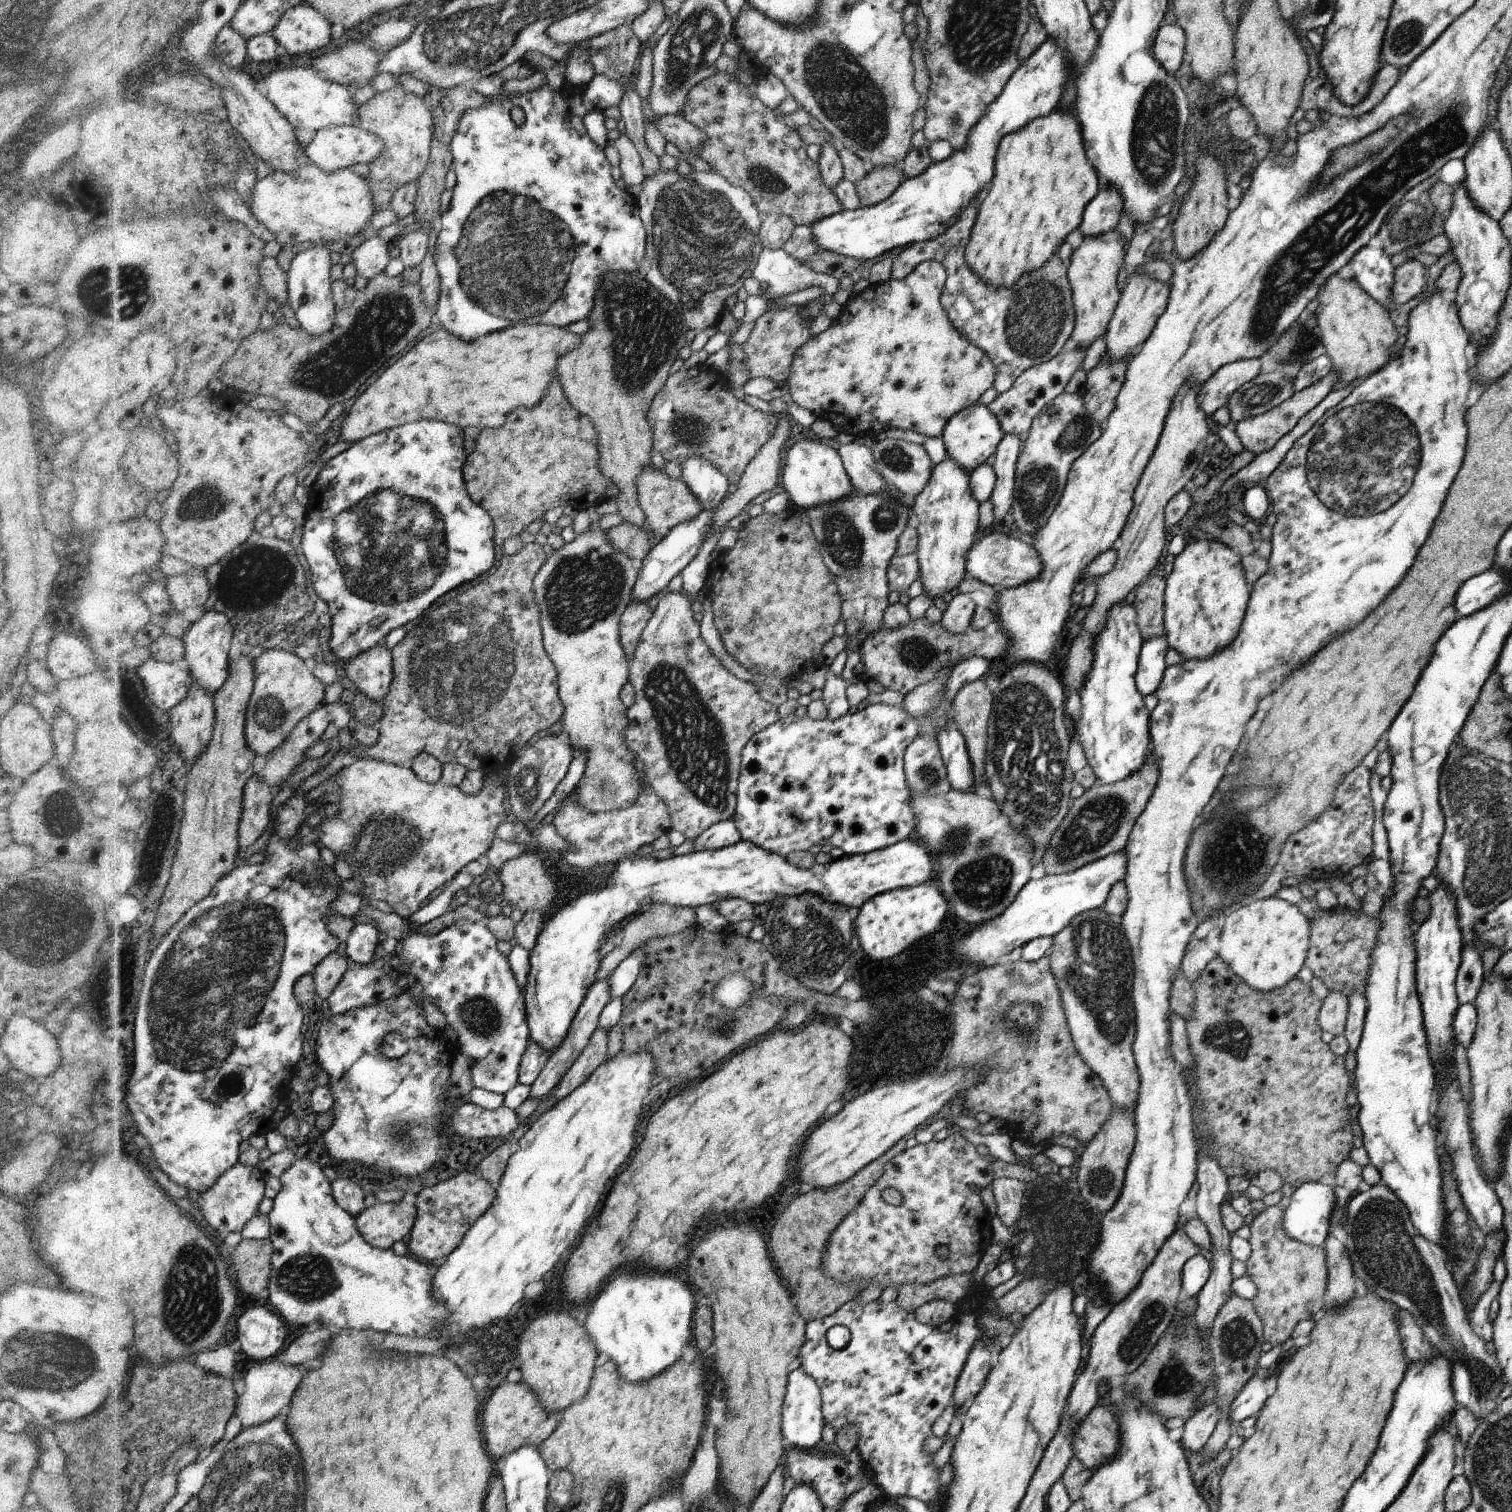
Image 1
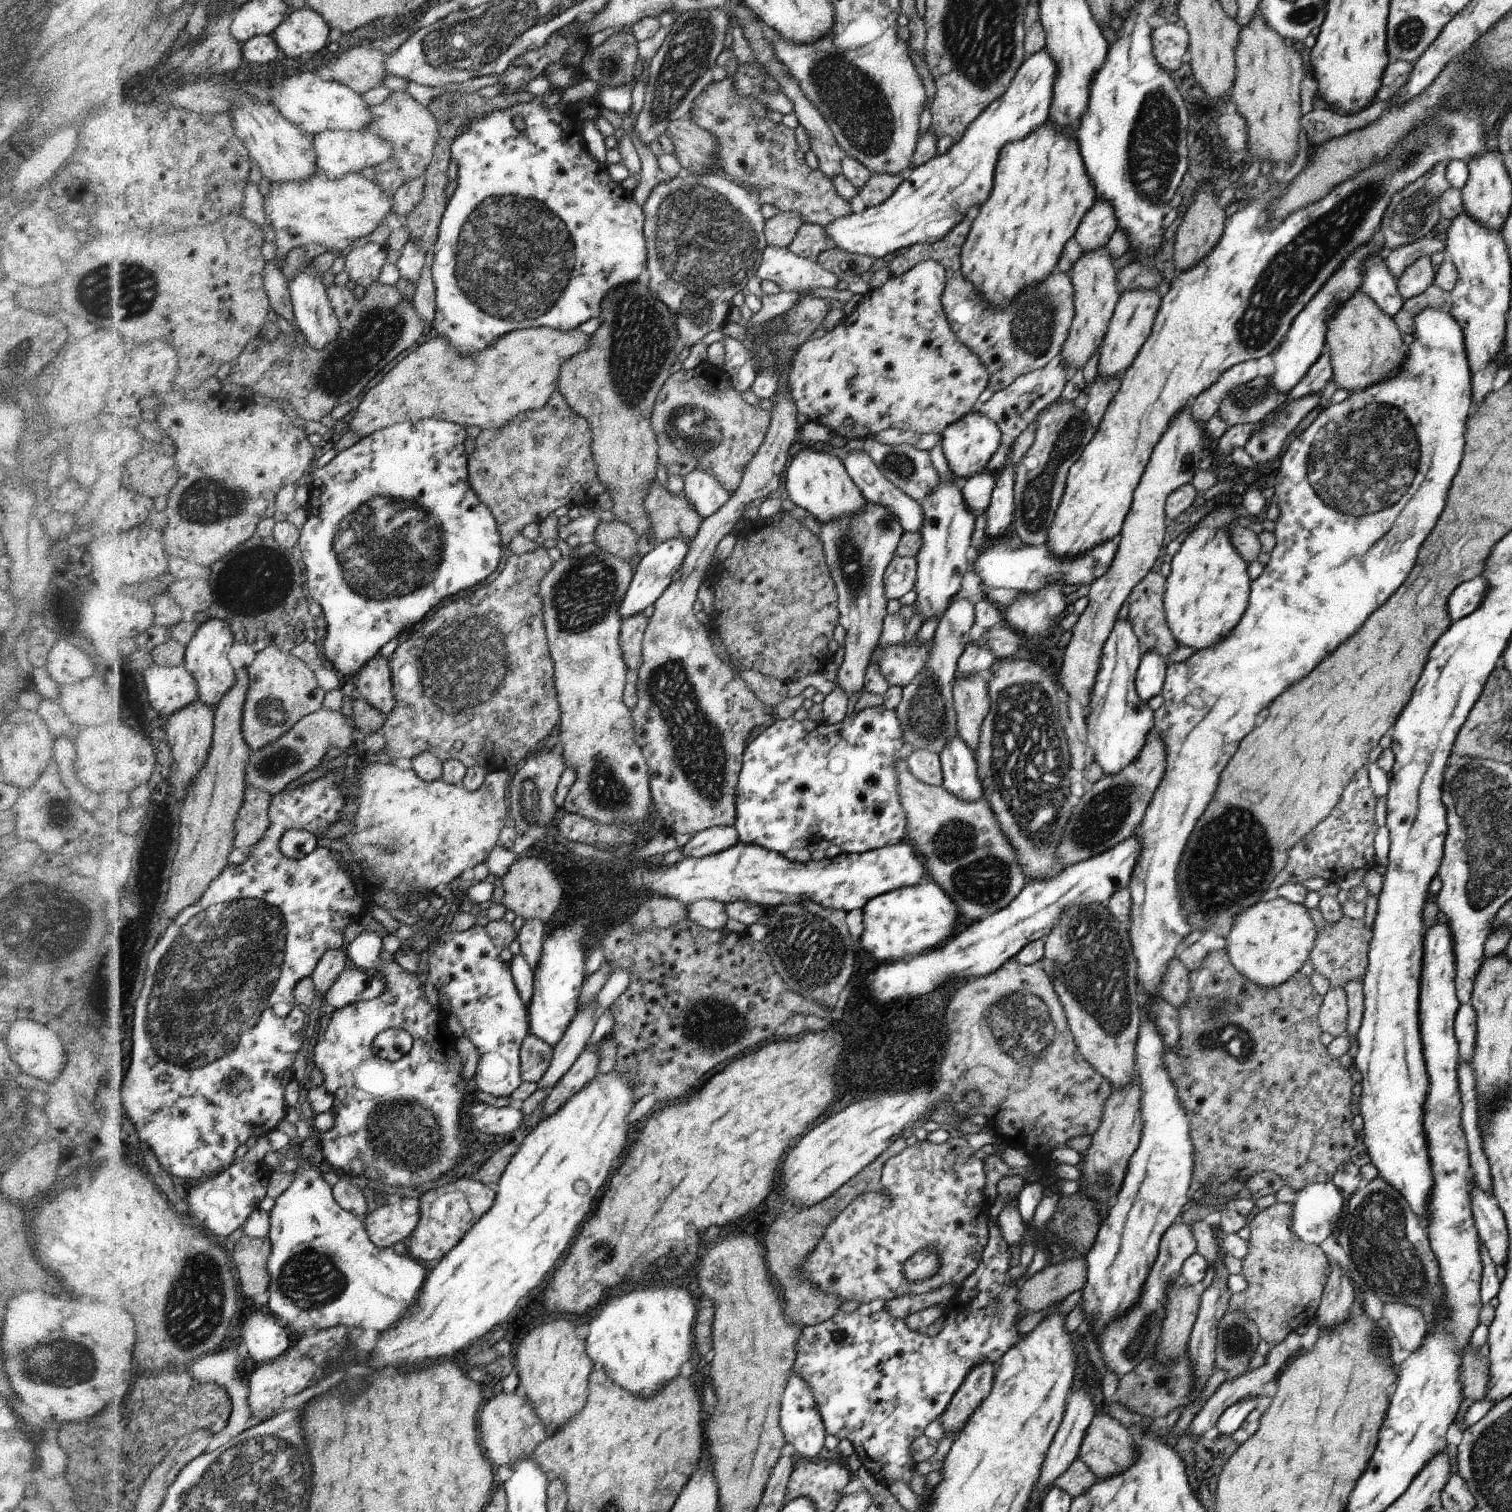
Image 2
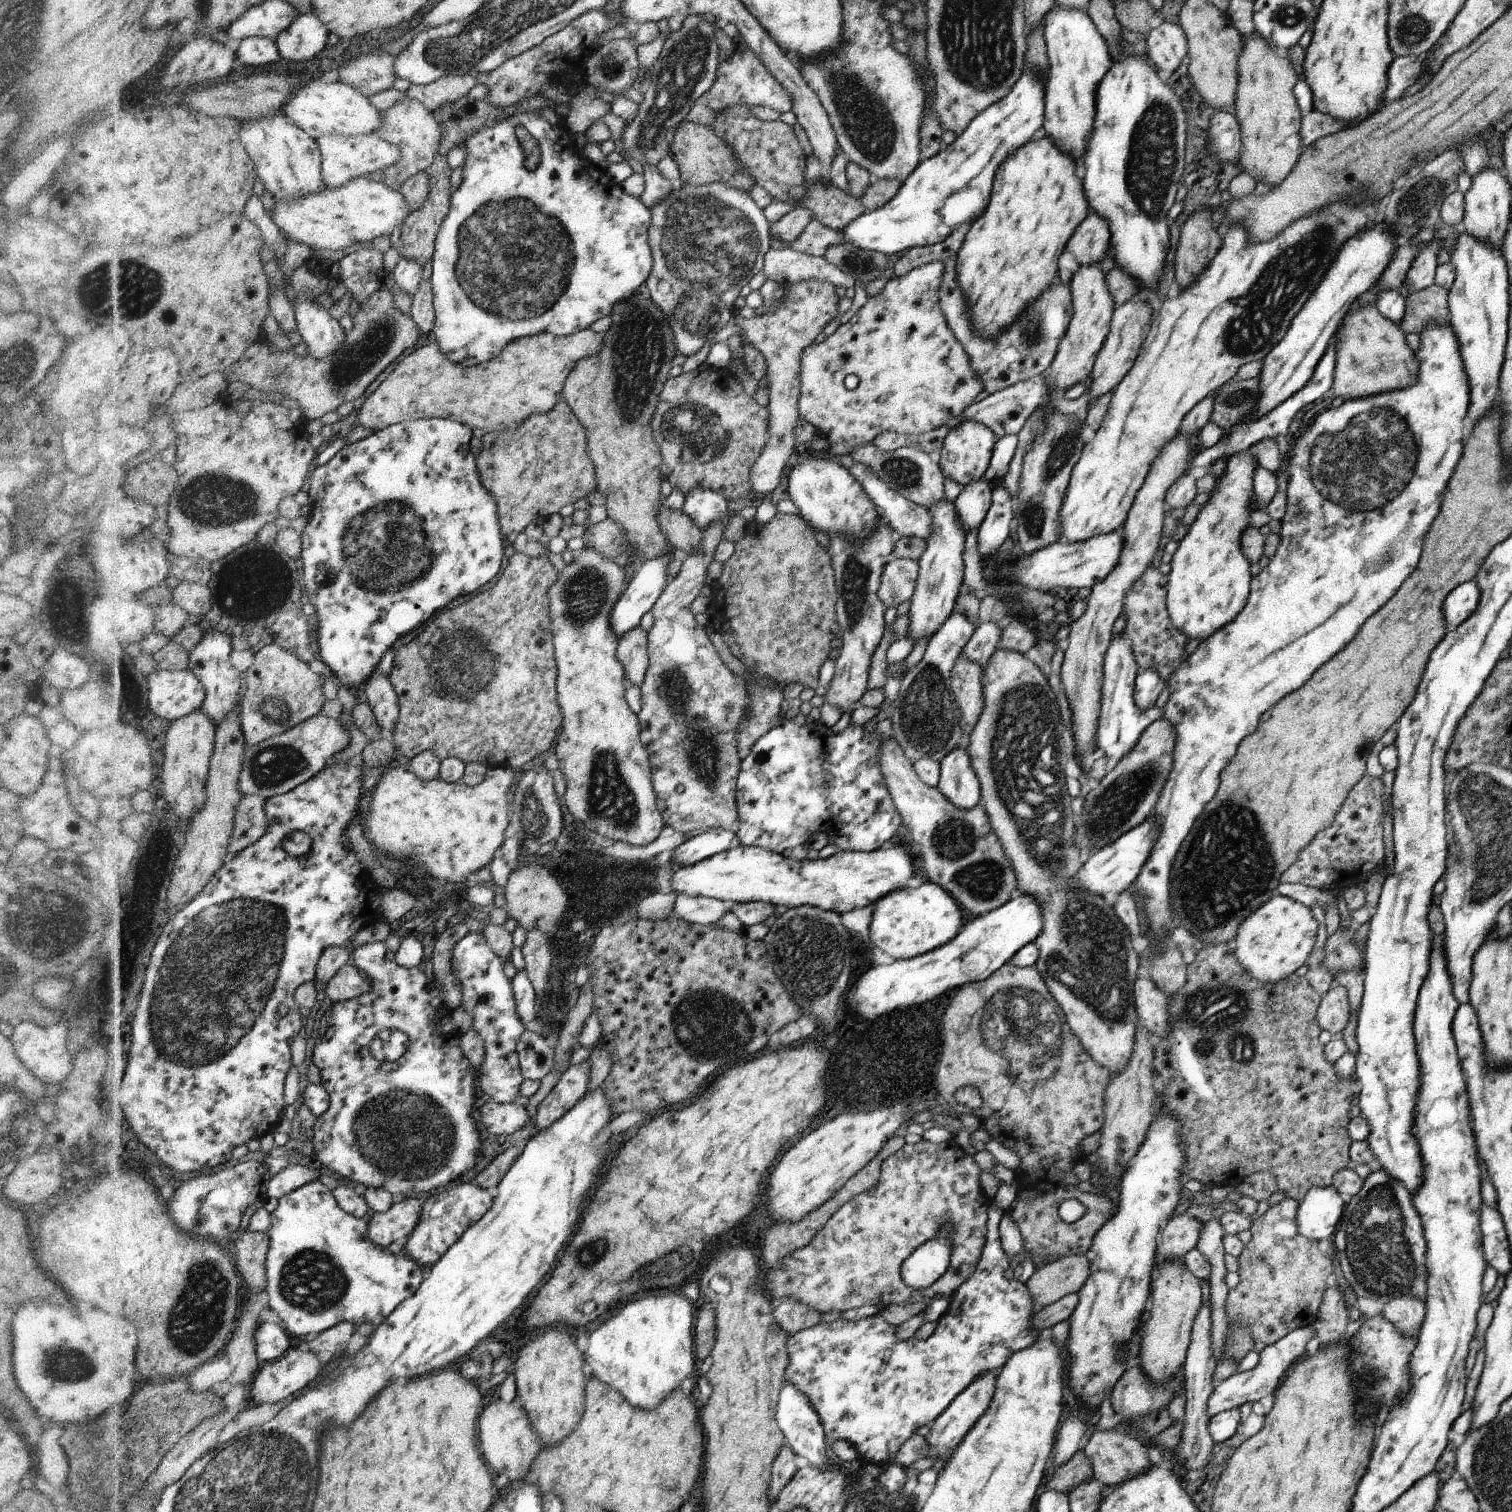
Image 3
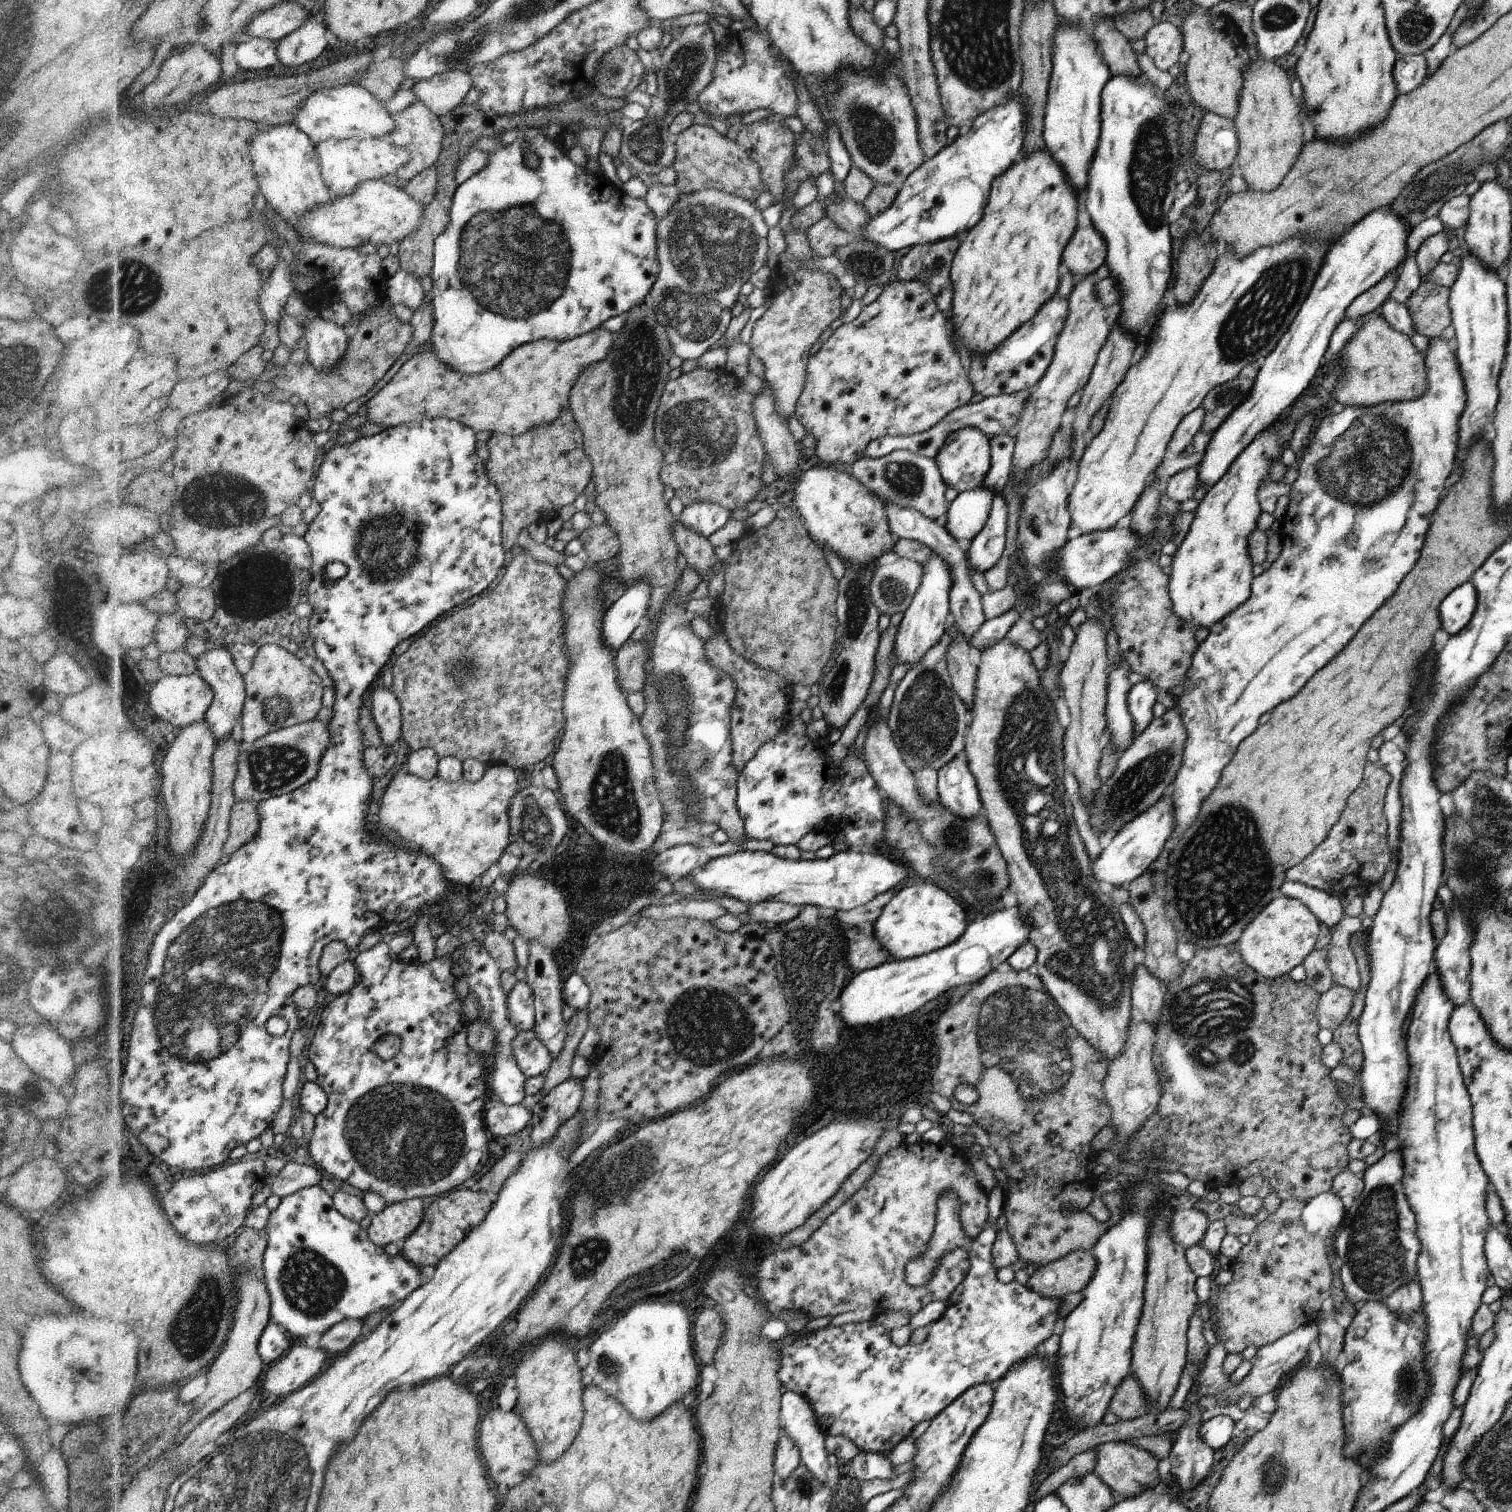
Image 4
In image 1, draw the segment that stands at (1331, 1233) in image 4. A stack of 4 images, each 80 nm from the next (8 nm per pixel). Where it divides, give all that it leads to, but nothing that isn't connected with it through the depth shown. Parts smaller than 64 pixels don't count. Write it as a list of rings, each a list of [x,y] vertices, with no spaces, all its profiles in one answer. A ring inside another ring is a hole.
[[[1309,1181],[1298,1186],[1291,1197],[1283,1201],[1285,1231],[1294,1240],[1303,1244],[1312,1247],[1324,1247],[1330,1229],[1332,1210],[1334,1210],[1334,1204],[1339,1201],[1341,1196],[1339,1189],[1328,1186],[1328,1184],[1320,1184],[1319,1181]]]

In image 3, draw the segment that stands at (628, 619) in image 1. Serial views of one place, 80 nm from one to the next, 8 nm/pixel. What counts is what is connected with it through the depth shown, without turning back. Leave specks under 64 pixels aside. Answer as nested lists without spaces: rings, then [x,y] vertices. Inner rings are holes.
[[[638,626],[626,632],[619,640],[617,657],[625,667],[627,686],[639,687],[649,665],[647,632]]]

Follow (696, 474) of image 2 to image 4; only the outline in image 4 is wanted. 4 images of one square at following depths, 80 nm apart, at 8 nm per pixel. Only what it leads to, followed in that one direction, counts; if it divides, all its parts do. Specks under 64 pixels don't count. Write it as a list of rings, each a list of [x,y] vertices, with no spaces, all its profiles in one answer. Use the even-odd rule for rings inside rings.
[[[694,502],[682,510],[678,521],[686,524],[686,528],[694,530],[696,534],[702,534],[709,538],[713,533],[725,526],[731,518],[731,511],[716,502]]]

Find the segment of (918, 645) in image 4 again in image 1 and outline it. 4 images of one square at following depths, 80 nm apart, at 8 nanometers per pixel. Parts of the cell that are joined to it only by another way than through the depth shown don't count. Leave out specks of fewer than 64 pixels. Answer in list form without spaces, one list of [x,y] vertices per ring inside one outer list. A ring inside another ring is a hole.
[[[946,456],[942,462],[932,466],[932,474],[930,474],[928,484],[915,498],[913,511],[920,521],[917,528],[919,542],[915,553],[919,563],[920,580],[922,580],[922,586],[924,586],[924,594],[928,594],[938,604],[940,604],[940,598],[946,592],[955,593],[960,582],[965,578],[966,552],[970,551],[970,546],[977,540],[976,532],[978,532],[980,516],[979,505],[970,489],[969,473],[960,464],[956,464],[950,456]]]

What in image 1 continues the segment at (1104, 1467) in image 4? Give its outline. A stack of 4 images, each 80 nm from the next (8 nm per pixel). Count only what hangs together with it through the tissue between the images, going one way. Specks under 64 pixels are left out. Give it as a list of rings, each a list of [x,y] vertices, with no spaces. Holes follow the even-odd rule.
[[[1094,1406],[1072,1438],[1075,1458],[1090,1471],[1110,1462],[1120,1448],[1120,1430],[1112,1408]]]

